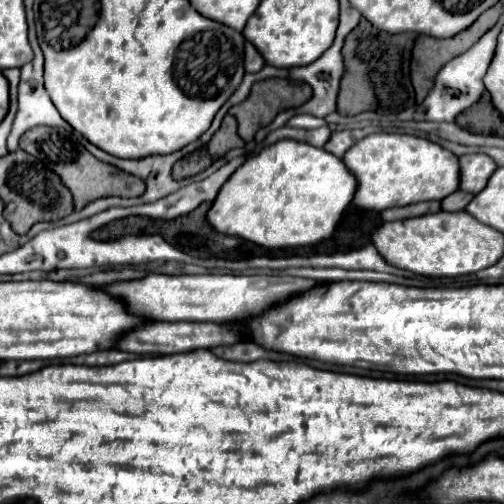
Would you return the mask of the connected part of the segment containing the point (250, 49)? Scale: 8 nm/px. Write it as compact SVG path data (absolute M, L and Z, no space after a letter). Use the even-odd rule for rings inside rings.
M248 41L244 43L244 69L248 73L256 73L264 67L264 57L258 53L258 49L254 45L250 45Z

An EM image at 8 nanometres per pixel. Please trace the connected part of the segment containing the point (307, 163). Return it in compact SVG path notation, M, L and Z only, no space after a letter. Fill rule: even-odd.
M282 139L274 145L264 147L258 155L244 161L220 187L206 221L224 235L236 235L244 241L256 243L260 247L268 249L280 249L280 247L304 247L314 245L322 239L328 239L336 223L342 217L342 211L352 201L356 189L354 175L346 169L342 159L334 157L332 153L326 153L324 149L312 147L308 143Z

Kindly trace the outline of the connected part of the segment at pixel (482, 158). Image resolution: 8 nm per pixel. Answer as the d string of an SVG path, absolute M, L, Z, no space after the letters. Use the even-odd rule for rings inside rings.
M462 155L460 157L460 189L468 193L480 193L480 189L486 187L488 177L494 173L496 163L484 155Z

